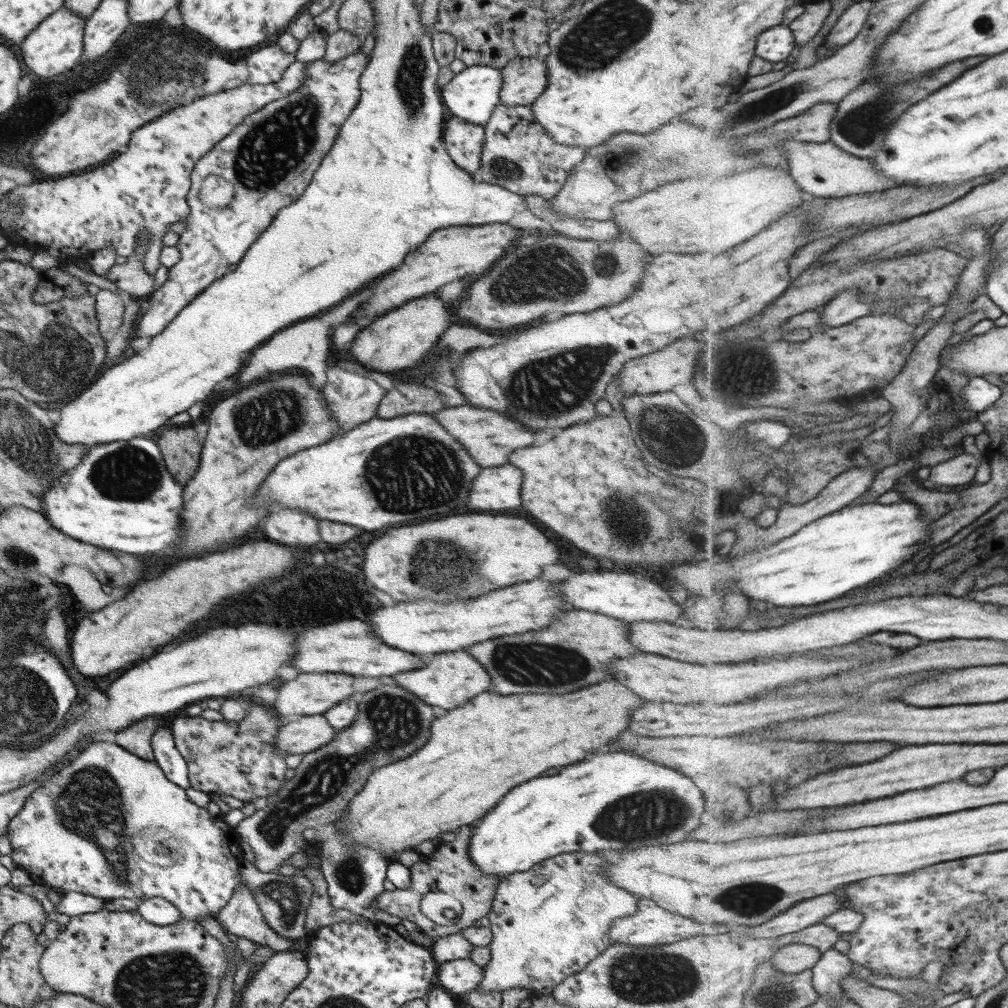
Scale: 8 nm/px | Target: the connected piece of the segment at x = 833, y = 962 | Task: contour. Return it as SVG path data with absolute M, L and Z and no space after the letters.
M832 949L823 953L820 962L814 966L814 988L818 988L822 994L843 994L843 982L845 978L853 975L854 960L847 953Z

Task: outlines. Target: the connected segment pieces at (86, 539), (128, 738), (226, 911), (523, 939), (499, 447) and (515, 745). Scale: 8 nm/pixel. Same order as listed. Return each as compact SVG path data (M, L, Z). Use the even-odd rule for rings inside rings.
M136 437L92 446L82 462L65 474L43 494L42 514L52 526L69 537L95 547L122 550L128 554L164 552L180 542L178 522L182 510L182 486L168 472L156 441L149 437Z
M144 718L128 728L120 729L114 738L115 744L121 745L128 752L134 753L144 760L154 761L155 754L150 739L160 725L158 718Z
M242 880L234 889L228 904L216 914L216 918L221 922L224 934L231 933L253 943L262 943L276 952L286 951L294 944L298 944L298 948L303 952L309 948L307 936L298 939L280 938L270 928L252 891L242 883Z
M584 851L564 853L543 860L526 872L502 876L495 892L492 908L487 914L490 921L489 930L492 932L492 942L488 944L488 948L491 950L491 959L484 968L485 971L482 982L480 982L475 990L478 989L479 991L489 993L492 991L502 992L511 988L522 987L530 989L533 995L552 995L553 988L557 984L561 984L567 976L580 972L591 960L594 960L599 954L602 954L602 952L612 944L612 940L608 936L612 923L616 919L635 914L640 899L636 894L632 895L631 892L628 892L626 889L616 886L614 883L611 883L610 880L606 880L606 876L603 876L601 873L605 862L607 862L606 856L604 856L604 854L598 854L598 851L595 853Z
M459 405L455 407L447 407L438 412L432 413L438 423L442 424L462 446L472 458L484 466L484 468L492 468L492 466L504 466L508 464L509 456L519 449L526 448L534 444L537 432L526 428L524 424L518 424L516 420L512 420L510 416L502 416L500 412L490 412L480 407L472 405Z
M609 678L570 694L500 696L491 690L478 694L468 703L449 710L444 718L432 721L432 736L424 748L372 772L364 789L352 798L343 816L335 822L336 829L347 845L365 844L393 862L400 850L413 849L442 832L475 824L518 784L542 776L550 768L577 763L590 754L588 750L610 746L618 735L628 730L633 710L645 702L646 699L630 692L624 684Z

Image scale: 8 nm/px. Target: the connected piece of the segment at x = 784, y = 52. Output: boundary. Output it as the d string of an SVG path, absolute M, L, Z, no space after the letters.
M780 25L767 30L758 40L758 54L772 62L788 60L798 45L794 29L789 25Z

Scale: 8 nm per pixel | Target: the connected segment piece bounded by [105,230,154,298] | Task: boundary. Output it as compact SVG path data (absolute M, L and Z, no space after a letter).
M141 230L136 237L137 250L131 257L127 257L124 264L116 264L105 276L110 282L116 284L120 290L137 296L150 295L154 287L154 274L148 274L143 269L143 254L150 244L150 234L147 230Z

